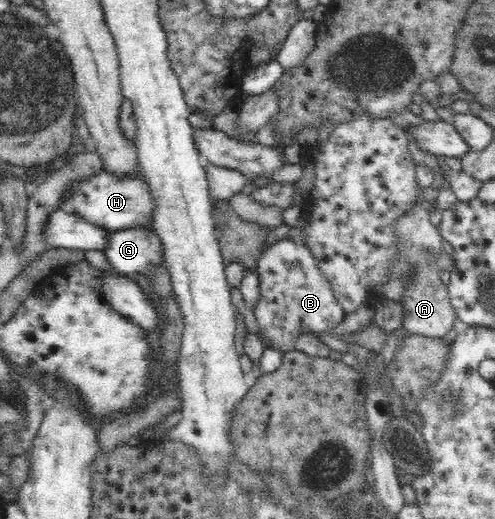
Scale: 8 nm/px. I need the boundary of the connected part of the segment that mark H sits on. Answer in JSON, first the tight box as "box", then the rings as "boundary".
{"box":[73,170,155,232],"boundary":[[[102,170],[98,175],[73,186],[74,214],[88,223],[99,225],[109,232],[129,230],[146,222],[154,215],[155,199],[142,175],[118,177]]]}

